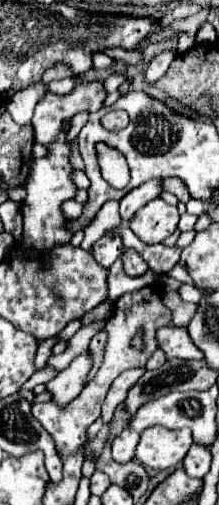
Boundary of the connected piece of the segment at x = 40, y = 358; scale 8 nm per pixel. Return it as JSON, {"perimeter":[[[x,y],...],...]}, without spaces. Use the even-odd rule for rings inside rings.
{"perimeter":[[[50,337],[50,339],[46,339],[46,341],[42,341],[42,343],[40,343],[38,353],[36,353],[36,369],[40,369],[40,367],[44,367],[44,365],[46,365],[48,357],[50,357],[50,349],[52,349],[52,345],[54,345],[54,343],[56,343],[56,339],[54,339],[54,337]]]}

